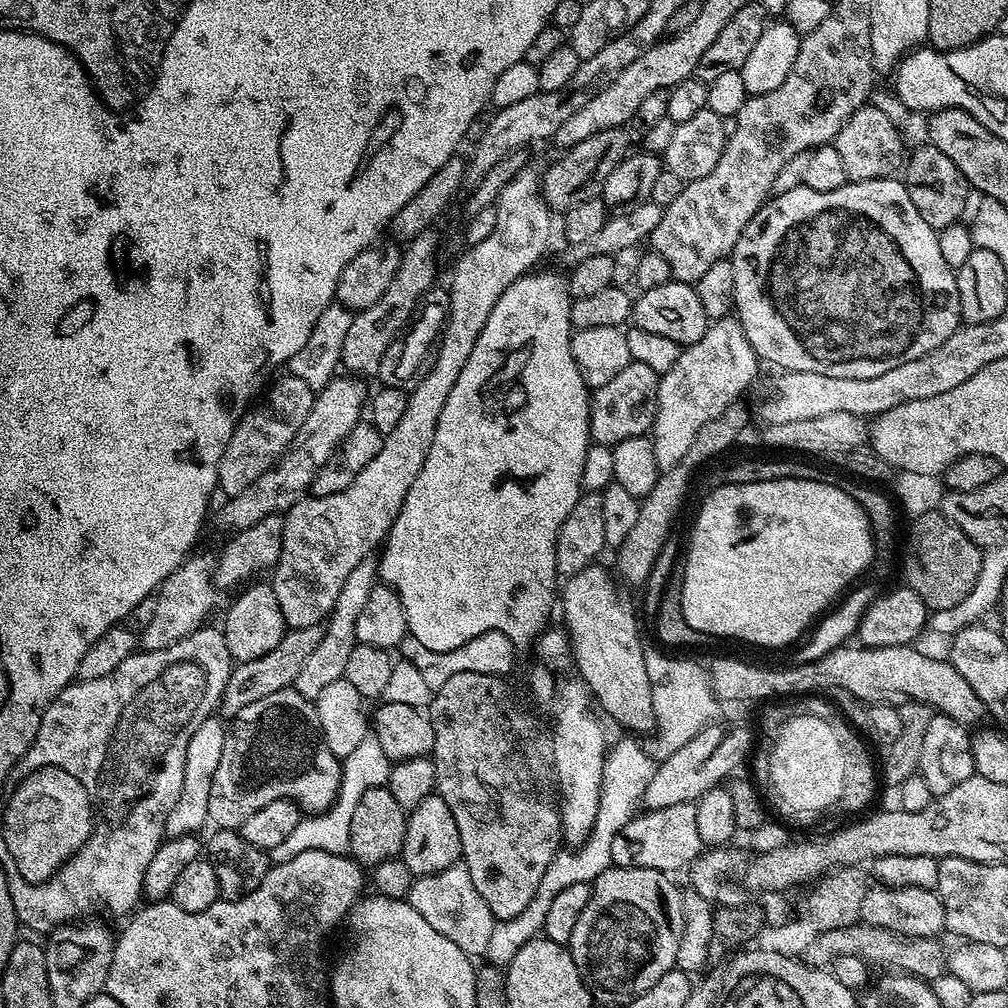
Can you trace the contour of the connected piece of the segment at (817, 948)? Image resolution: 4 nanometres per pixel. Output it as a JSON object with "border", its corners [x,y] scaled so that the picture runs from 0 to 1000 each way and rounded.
{"border":[[[856,915],[844,917],[830,923],[809,926],[807,932],[799,938],[796,951],[799,956],[809,960],[821,960],[833,948],[852,950],[862,957],[874,956],[877,962],[899,964],[913,972],[929,974],[938,964],[938,941],[933,933],[921,929],[897,929],[877,920],[867,920]]]}

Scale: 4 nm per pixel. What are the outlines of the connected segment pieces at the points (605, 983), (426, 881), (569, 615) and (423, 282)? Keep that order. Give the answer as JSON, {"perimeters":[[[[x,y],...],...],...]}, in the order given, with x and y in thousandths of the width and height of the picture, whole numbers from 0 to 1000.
{"perimeters":[[[[606,859],[586,876],[587,890],[585,895],[581,895],[581,903],[577,903],[569,919],[565,943],[588,993],[621,998],[633,990],[633,986],[641,986],[641,982],[645,982],[657,966],[671,959],[673,935],[677,932],[679,918],[679,886],[674,880],[671,882],[667,873],[670,872],[664,866],[653,863]]],[[[458,855],[448,857],[442,863],[435,863],[435,867],[412,870],[404,894],[411,903],[415,903],[415,907],[419,907],[419,911],[423,911],[425,918],[438,927],[438,931],[446,931],[446,935],[450,935],[450,938],[464,949],[481,947],[493,911],[486,899],[482,899],[482,891],[474,887],[466,871],[466,863]]],[[[588,558],[582,560],[577,565],[573,565],[573,569],[563,572],[558,579],[558,603],[560,599],[560,616],[558,616],[559,622],[563,628],[563,638],[567,640],[566,656],[571,657],[571,663],[573,666],[574,674],[579,676],[583,686],[587,688],[590,695],[593,697],[594,703],[598,704],[609,714],[612,714],[624,727],[633,728],[631,726],[643,726],[646,727],[651,721],[651,709],[649,708],[649,702],[647,700],[647,686],[645,685],[645,669],[641,669],[641,657],[639,656],[639,648],[641,646],[641,640],[635,636],[635,619],[631,616],[631,607],[627,604],[627,599],[623,596],[623,591],[618,587],[620,584],[616,582],[614,578],[609,574],[608,568],[603,567],[595,561],[595,558]]],[[[433,228],[415,232],[411,237],[400,243],[395,260],[395,272],[391,272],[391,280],[371,300],[371,304],[363,304],[363,308],[352,311],[347,319],[347,327],[343,327],[343,339],[339,339],[337,359],[340,368],[352,371],[354,374],[372,374],[377,367],[379,351],[387,344],[405,324],[409,311],[417,305],[421,293],[434,281],[433,278],[433,249],[437,246],[437,234]]]]}

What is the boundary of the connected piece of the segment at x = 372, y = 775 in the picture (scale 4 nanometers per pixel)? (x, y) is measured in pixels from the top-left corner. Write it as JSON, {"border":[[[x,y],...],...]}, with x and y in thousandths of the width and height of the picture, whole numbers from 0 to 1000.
{"border":[[[372,728],[359,732],[353,743],[346,750],[340,751],[337,783],[332,796],[321,806],[306,808],[298,813],[296,820],[277,839],[268,842],[269,856],[288,855],[288,851],[296,851],[296,847],[304,847],[304,843],[323,843],[327,847],[342,848],[347,835],[347,812],[351,812],[351,804],[355,801],[359,788],[363,788],[363,784],[368,782],[382,781],[389,760],[390,755],[383,752]]]}

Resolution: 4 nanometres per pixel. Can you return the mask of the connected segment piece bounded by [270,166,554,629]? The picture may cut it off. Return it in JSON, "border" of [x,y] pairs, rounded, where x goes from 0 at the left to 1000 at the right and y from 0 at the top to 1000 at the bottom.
{"border":[[[528,165],[517,167],[492,197],[489,230],[478,240],[461,245],[456,259],[449,264],[448,282],[444,286],[444,317],[423,368],[405,389],[403,407],[395,423],[381,433],[375,454],[343,486],[326,492],[306,490],[286,505],[282,512],[280,550],[269,568],[268,578],[287,624],[320,619],[351,562],[366,555],[380,541],[407,482],[411,482],[411,474],[415,474],[415,466],[419,466],[419,458],[423,458],[423,450],[427,450],[435,411],[438,411],[438,403],[442,403],[442,395],[446,395],[446,387],[450,387],[450,379],[454,379],[454,371],[458,371],[470,339],[474,339],[486,308],[502,292],[502,284],[535,263],[532,261],[544,246],[550,214],[537,190],[537,172],[531,171]]]}

